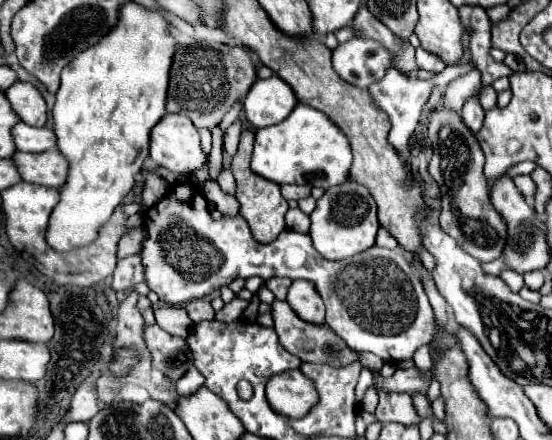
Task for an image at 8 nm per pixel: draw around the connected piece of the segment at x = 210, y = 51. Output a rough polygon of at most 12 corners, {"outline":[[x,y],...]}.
{"outline":[[179,47],[167,111],[215,129],[257,79],[247,49]]}

